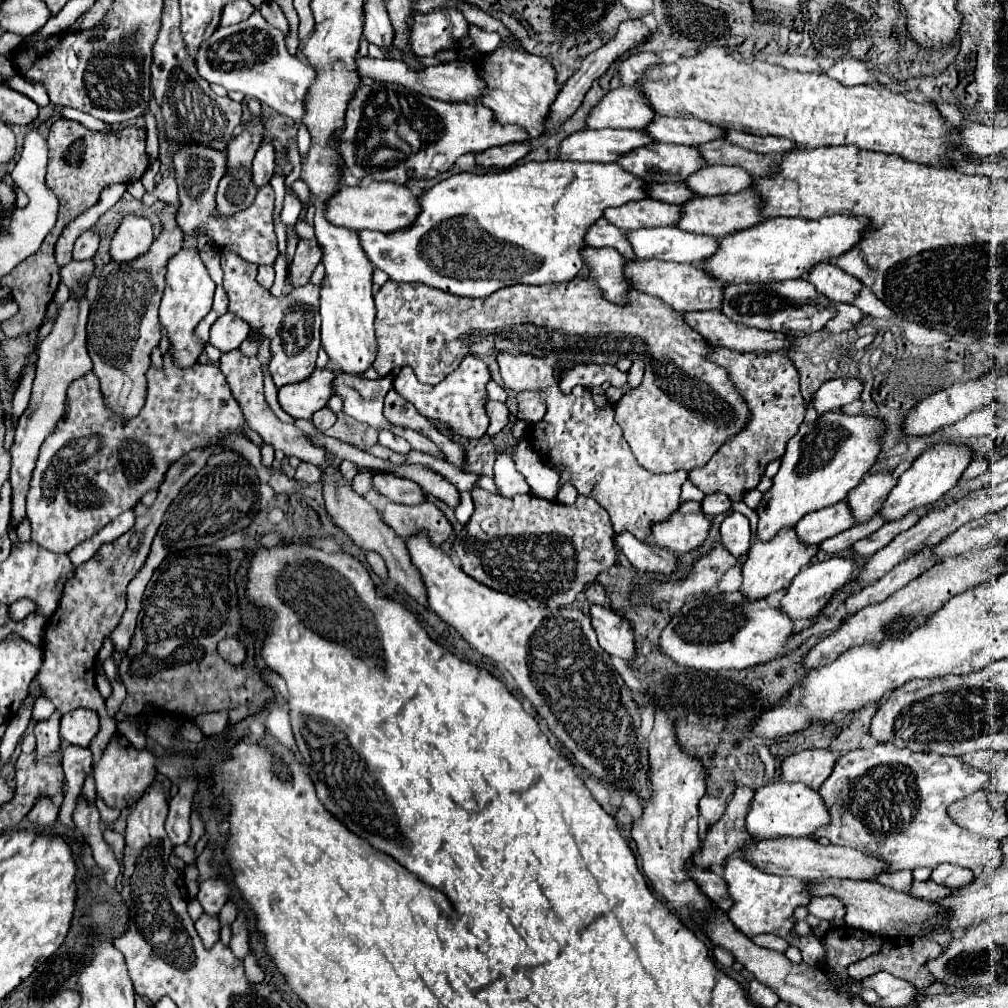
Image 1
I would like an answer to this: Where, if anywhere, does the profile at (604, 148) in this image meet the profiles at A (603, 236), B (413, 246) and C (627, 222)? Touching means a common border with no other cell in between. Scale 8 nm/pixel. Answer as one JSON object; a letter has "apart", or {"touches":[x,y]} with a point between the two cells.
{"A":"apart","B":{"touches":[587,161]},"C":"apart"}

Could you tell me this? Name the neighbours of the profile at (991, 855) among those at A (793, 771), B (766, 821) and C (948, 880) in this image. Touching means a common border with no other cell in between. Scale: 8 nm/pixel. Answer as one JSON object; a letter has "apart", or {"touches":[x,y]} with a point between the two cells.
{"A":{"touches":[829,774]},"B":{"touches":[826,810]},"C":{"touches":[956,865]}}

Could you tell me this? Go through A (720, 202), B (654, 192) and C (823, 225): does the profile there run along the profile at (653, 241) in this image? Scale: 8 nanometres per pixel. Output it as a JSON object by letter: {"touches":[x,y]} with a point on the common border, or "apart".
{"A":{"touches":[695,233]},"B":"apart","C":{"touches":[713,254]}}

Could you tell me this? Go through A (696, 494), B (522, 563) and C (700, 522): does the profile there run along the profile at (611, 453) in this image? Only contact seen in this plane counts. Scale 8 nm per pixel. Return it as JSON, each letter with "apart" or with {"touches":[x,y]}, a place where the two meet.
{"A":{"touches":[681,488]},"B":{"touches":[603,507]},"C":{"touches":[663,520]}}

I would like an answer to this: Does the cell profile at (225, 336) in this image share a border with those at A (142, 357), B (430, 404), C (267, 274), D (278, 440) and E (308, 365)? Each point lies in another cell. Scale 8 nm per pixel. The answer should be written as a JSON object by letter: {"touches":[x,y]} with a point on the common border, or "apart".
{"A":"apart","B":"apart","C":"apart","D":{"touches":[231,350]},"E":{"touches":[243,321]}}

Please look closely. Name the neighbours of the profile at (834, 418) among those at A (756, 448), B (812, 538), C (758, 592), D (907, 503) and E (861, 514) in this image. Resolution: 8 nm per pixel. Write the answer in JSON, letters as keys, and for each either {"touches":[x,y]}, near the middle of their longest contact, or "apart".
{"A":{"touches":[789,439]},"B":{"touches":[819,509]},"C":{"touches":[775,536]},"D":"apart","E":{"touches":[855,486]}}

